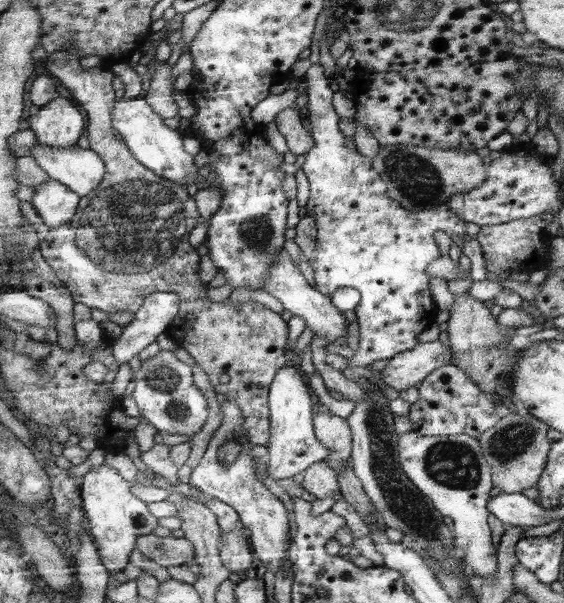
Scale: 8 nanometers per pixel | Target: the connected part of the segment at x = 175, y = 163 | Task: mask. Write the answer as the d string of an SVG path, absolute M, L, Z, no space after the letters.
M138 96L130 100L118 99L112 113L114 128L117 128L122 135L126 146L146 168L156 173L158 177L182 184L194 183L198 178L207 177L206 169L198 169L194 163L194 156L184 151L182 141L186 135L164 124L162 116L145 98Z

